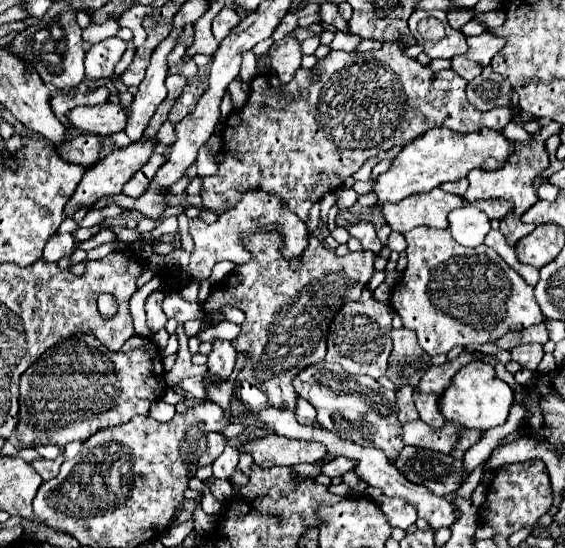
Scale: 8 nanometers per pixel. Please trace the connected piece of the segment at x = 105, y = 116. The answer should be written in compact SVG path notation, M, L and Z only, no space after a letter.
M107 103L107 107L75 107L67 115L75 127L79 127L81 133L93 133L93 135L113 135L119 131L125 131L127 127L127 113L121 105Z

